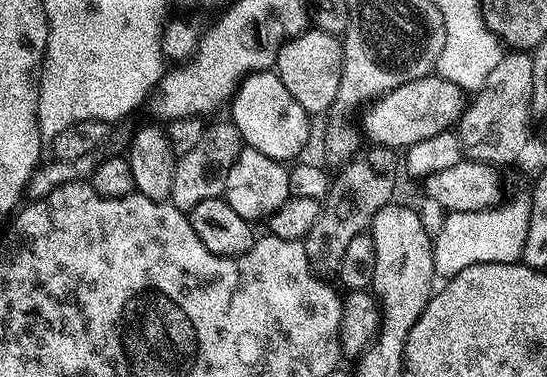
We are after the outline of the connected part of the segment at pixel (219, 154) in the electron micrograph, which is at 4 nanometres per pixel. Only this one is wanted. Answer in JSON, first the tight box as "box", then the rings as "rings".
{"box":[169,122,244,214],"rings":[[[232,122],[214,124],[203,127],[200,142],[196,142],[188,154],[177,157],[172,178],[172,194],[169,203],[174,204],[182,212],[189,214],[192,209],[204,202],[204,198],[216,198],[226,191],[228,170],[232,170],[232,162],[236,162],[244,147],[242,136]]]}

